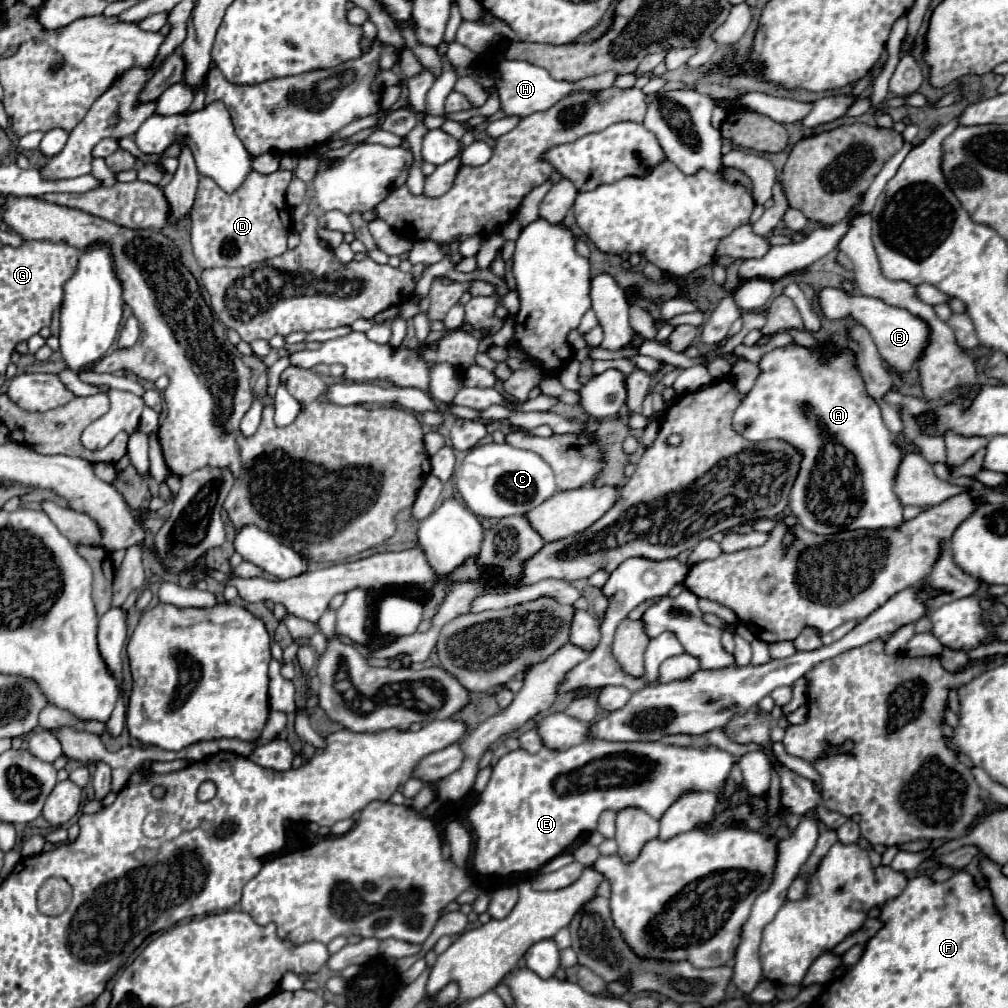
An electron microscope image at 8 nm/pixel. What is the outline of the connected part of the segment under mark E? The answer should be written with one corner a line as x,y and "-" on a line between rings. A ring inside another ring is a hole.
587,740
563,752
541,748
537,754
515,750
493,766
493,776
481,792
479,802
469,810
469,822
477,834
473,866
479,874
507,876
515,872
535,872
557,854
561,854
581,832
597,830
601,812
623,808
641,808
659,820
667,808
685,792
723,792
731,768
739,758
717,746
667,746
663,742
605,742

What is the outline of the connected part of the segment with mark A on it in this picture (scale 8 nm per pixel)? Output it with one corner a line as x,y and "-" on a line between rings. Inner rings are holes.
797,344
777,348
763,356
759,362
761,374
753,390
735,410
733,428
753,442
779,438
801,450
803,462
791,490
789,508
803,528
815,534
837,534
843,530
859,528
901,528
901,524
905,524
903,504
893,492
901,452
893,444
891,432
883,424
879,406
865,390
863,378
857,370
857,358
851,350
843,350
843,354
829,358
829,364
825,366
817,360
819,356
823,356
821,350
803,348

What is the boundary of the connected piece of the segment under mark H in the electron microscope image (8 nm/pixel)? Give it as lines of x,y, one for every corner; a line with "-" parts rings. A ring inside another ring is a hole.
501,60
497,64
497,68
495,68
495,76
497,76
499,98
501,98
501,110
507,116
525,118
525,116
529,116
533,112
551,108
555,102
559,102
563,96
567,96
573,90
581,90
581,88
589,90
589,92
605,90
605,88
609,88
615,82
619,72
603,72
599,76
585,78
585,80
579,80
579,82
559,82
559,80
553,80
549,76
549,72
545,68
541,68
541,66
529,64
525,60

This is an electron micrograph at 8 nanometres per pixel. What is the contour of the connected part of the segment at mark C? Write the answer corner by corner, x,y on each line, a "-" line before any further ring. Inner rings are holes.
495,442
471,448
461,466
455,470
455,482
469,510
481,518
527,514
557,492
553,470
545,464
545,460
541,460
541,456
531,450
517,450

